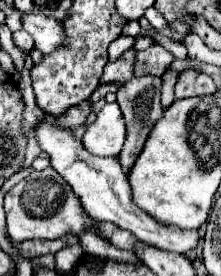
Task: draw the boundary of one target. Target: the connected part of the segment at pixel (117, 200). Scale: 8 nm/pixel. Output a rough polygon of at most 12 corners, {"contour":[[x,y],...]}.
{"contour":[[41,120],[37,140],[83,208],[145,244],[189,254],[199,230],[137,208],[117,158]]}

